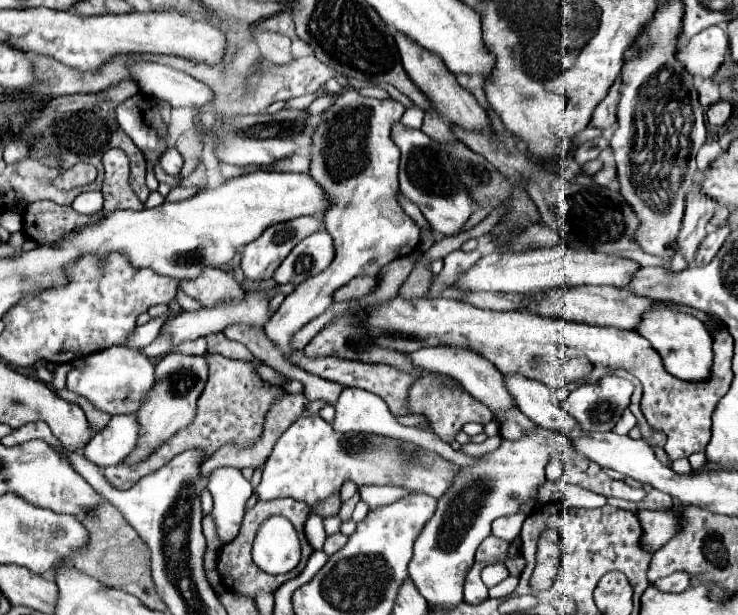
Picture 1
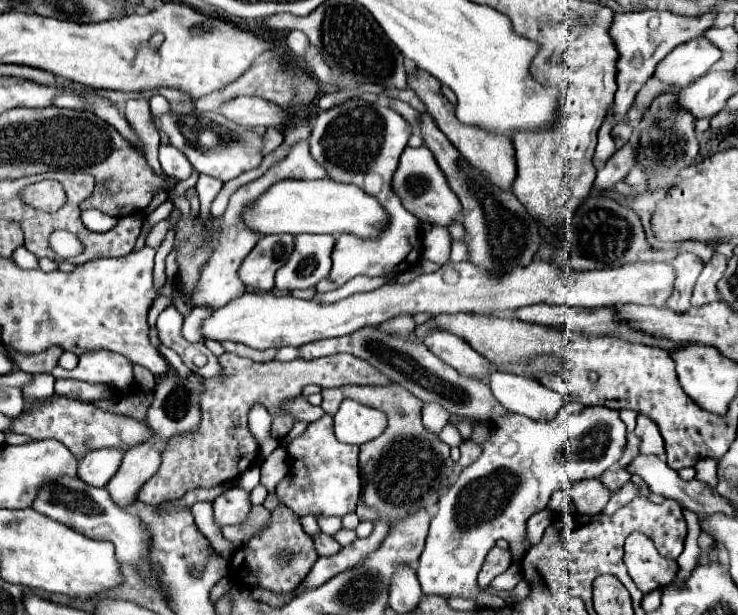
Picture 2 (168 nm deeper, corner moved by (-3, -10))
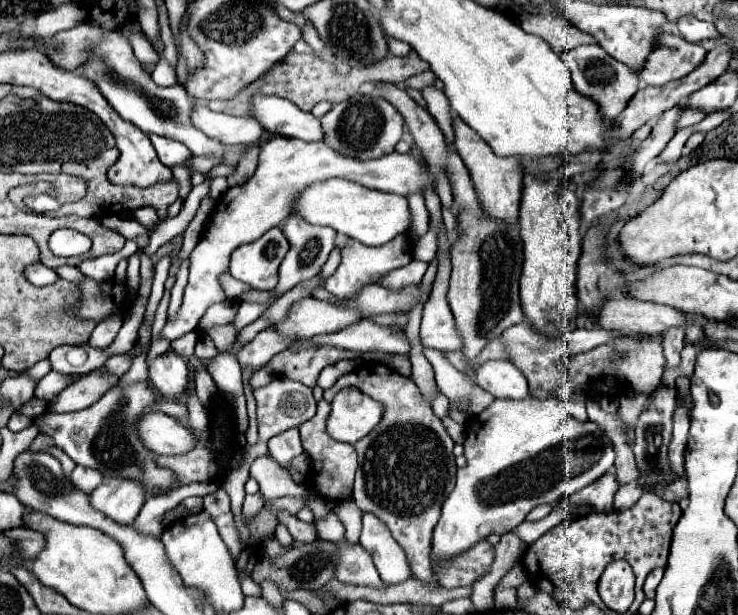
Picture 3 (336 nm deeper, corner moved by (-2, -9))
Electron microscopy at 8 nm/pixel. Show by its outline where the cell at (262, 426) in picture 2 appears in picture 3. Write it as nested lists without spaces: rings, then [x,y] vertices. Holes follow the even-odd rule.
[[[266,329],[266,331],[260,331],[254,337],[254,341],[246,343],[244,349],[240,349],[240,353],[236,357],[242,367],[256,371],[256,369],[264,367],[276,353],[284,351],[290,343],[292,343],[292,339],[280,337],[276,331]]]

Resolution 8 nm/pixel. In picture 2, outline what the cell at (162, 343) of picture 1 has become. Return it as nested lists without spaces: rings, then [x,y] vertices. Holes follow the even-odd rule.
[[[193,308],[193,312],[185,318],[181,332],[189,342],[203,342],[205,340],[201,334],[201,326],[211,316],[211,312],[213,310],[209,310],[209,308]]]

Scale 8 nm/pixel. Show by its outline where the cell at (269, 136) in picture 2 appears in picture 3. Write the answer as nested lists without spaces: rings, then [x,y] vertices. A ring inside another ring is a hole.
[[[253,145],[244,155],[235,171],[227,177],[229,187],[245,183],[252,175],[258,165],[259,153],[261,146]]]

